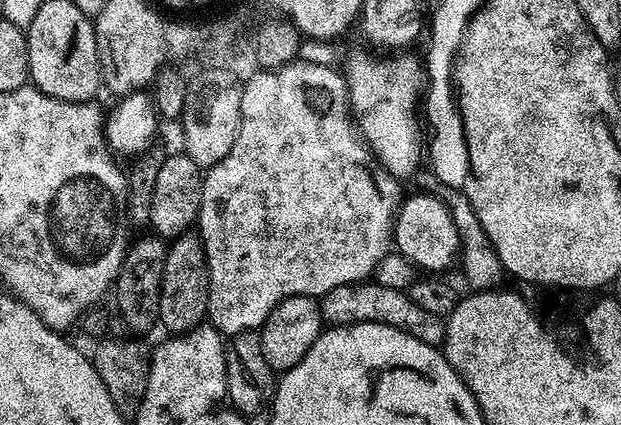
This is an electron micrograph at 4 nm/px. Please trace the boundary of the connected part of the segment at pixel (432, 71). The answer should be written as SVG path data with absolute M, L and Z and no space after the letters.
M432 16L434 36L444 45L442 48L434 48L431 50L430 68L428 64L430 124L434 127L434 133L430 136L430 148L428 144L428 160L431 160L436 167L442 168L438 172L440 179L454 180L454 182L461 182L461 180L463 180L468 162L466 161L466 152L462 150L464 149L464 125L458 122L456 106L452 106L450 96L448 96L448 66L450 66L450 58L452 58L452 46L458 44L460 28L462 28L464 20L466 20L466 16Z

